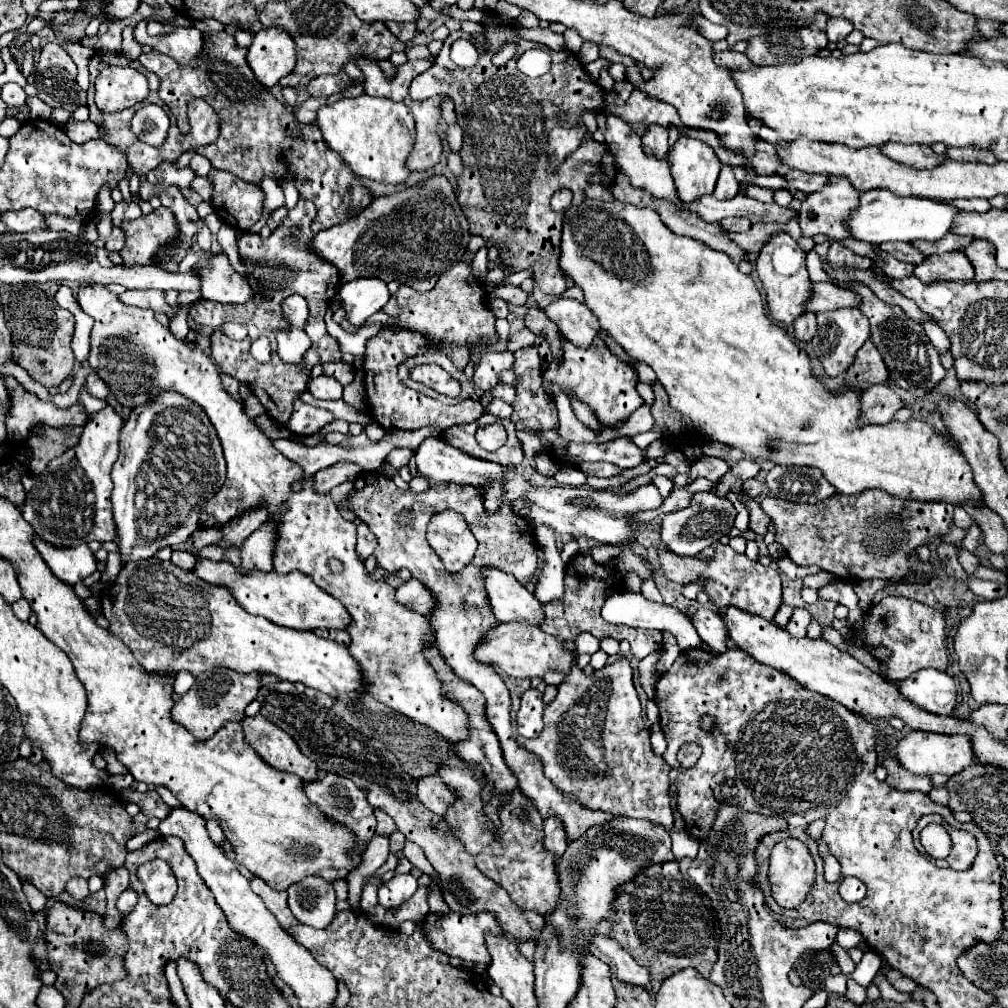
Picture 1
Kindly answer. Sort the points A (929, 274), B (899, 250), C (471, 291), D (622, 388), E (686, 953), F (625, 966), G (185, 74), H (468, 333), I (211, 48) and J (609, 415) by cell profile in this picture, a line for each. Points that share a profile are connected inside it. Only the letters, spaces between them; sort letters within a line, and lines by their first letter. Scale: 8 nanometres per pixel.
A
B
C H
D J
E
F
G I

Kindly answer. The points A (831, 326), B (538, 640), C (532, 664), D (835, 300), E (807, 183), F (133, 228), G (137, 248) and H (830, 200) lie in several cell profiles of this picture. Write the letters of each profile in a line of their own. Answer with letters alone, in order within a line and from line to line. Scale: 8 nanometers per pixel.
A
B C
D
E
F G
H

